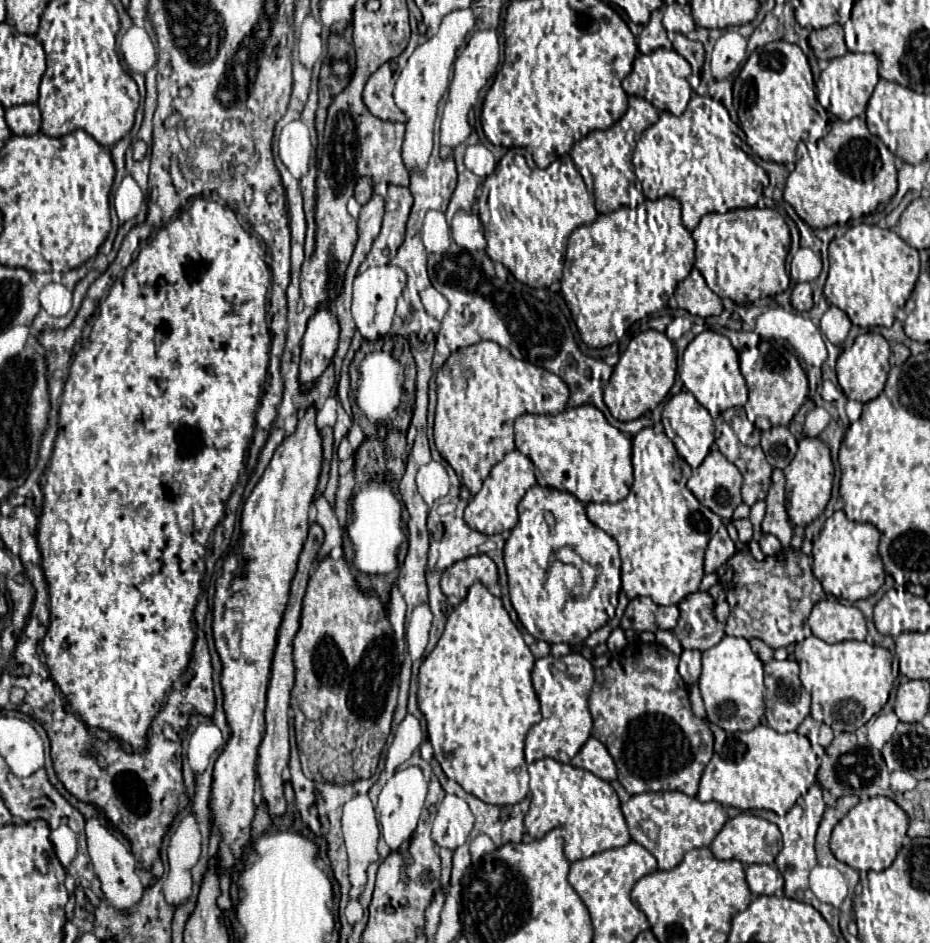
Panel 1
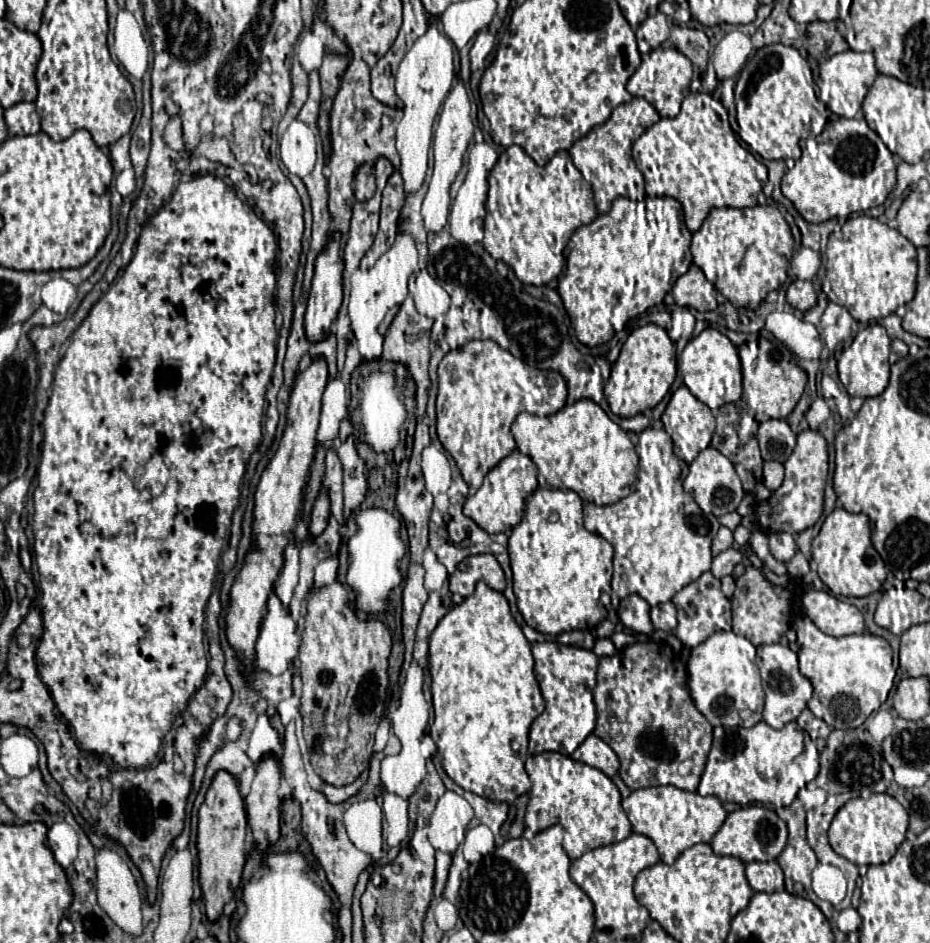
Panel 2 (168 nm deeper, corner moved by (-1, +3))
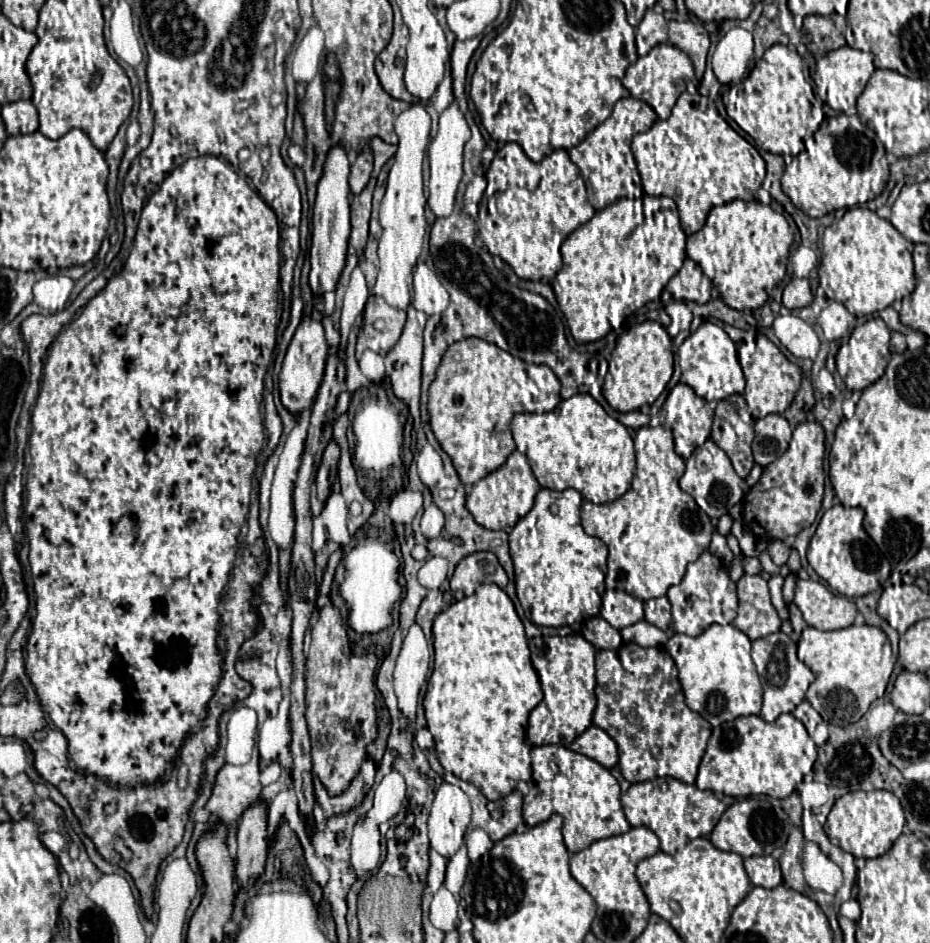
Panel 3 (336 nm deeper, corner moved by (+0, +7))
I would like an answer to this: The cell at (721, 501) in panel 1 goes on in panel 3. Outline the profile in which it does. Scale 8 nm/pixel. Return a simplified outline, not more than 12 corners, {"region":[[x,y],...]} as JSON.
{"region":[[707,439],[679,487],[709,517],[743,499],[747,483]]}

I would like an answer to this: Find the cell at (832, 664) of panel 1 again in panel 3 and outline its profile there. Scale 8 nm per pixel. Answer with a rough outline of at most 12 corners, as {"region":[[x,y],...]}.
{"region":[[871,625],[805,627],[805,699],[823,721],[857,723],[895,665]]}

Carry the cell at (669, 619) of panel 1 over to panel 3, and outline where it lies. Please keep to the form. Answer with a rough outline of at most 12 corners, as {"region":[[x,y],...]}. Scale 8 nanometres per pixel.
{"region":[[667,597],[643,603],[645,621],[659,629],[671,623],[671,605]]}

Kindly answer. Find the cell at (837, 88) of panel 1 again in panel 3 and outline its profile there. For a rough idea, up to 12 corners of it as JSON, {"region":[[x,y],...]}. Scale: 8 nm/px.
{"region":[[849,45],[817,60],[816,95],[847,111],[873,75],[873,55]]}

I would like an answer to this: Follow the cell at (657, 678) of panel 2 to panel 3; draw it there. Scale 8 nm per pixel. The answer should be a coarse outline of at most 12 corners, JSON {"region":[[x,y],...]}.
{"region":[[663,647],[597,651],[593,723],[629,783],[695,783],[711,725]]}

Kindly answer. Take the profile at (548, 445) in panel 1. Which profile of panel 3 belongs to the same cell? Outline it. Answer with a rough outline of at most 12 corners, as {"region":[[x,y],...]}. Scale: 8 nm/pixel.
{"region":[[587,393],[511,421],[541,487],[619,499],[629,429]]}

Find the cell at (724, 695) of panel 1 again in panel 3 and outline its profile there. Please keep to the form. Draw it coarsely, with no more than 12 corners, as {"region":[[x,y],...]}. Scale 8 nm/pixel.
{"region":[[733,625],[665,643],[687,707],[713,727],[759,715],[749,637]]}

